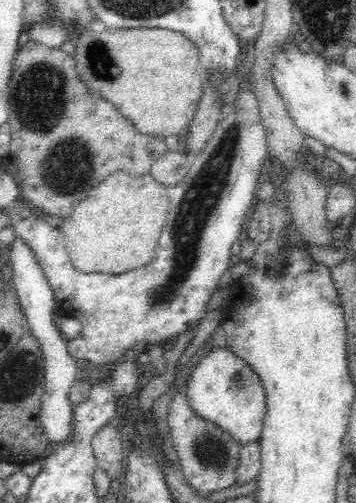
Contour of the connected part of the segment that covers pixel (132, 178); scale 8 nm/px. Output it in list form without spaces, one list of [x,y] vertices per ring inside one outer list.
[[[126,171],[114,172],[92,187],[86,199],[81,199],[72,215],[58,227],[74,268],[82,273],[118,275],[148,265],[159,245],[170,207],[167,190],[149,173],[136,176]]]

